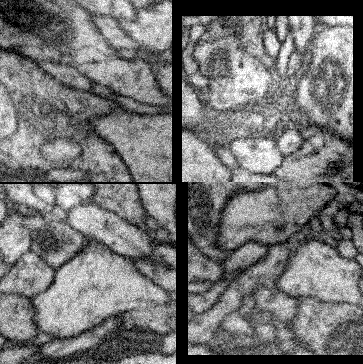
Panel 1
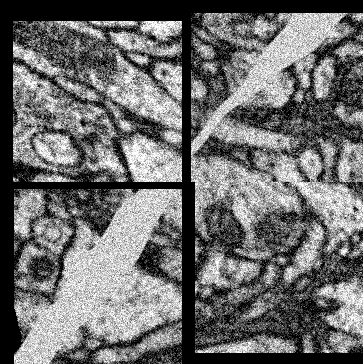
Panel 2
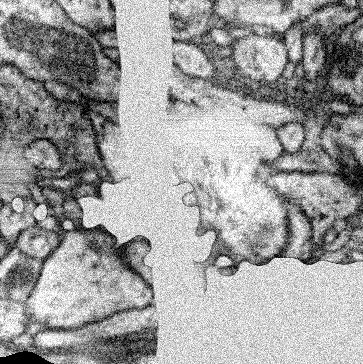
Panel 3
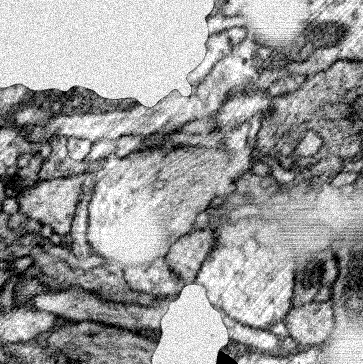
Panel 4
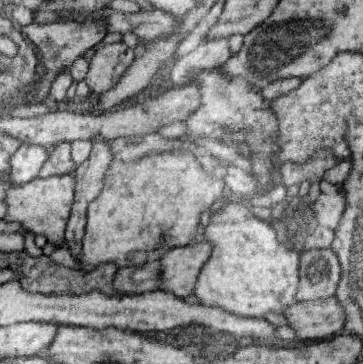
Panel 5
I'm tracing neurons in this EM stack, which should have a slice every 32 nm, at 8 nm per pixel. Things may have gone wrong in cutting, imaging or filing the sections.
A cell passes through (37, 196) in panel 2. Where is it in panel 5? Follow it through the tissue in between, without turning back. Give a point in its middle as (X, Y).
(329, 206)

